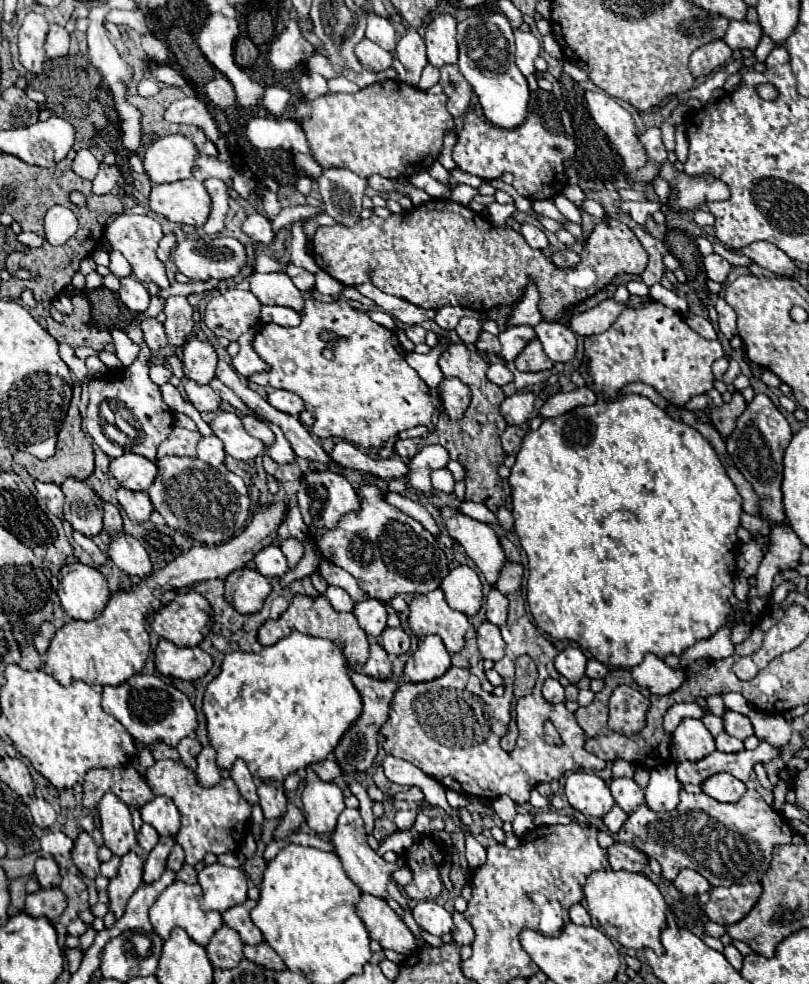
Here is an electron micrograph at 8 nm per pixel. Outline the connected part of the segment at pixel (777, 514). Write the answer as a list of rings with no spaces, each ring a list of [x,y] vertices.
[[[757,394],[751,404],[747,404],[745,412],[737,420],[737,428],[727,438],[727,452],[739,472],[753,484],[755,492],[761,498],[761,512],[769,520],[769,524],[785,522],[783,512],[783,494],[781,494],[781,480],[783,480],[783,452],[791,440],[793,432],[785,416],[777,410],[777,406],[765,394]]]

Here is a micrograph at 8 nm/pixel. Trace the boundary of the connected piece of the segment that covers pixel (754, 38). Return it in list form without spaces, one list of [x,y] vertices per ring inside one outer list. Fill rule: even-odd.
[[[733,20],[723,36],[723,42],[733,50],[733,52],[739,52],[739,50],[753,50],[761,40],[761,26],[755,22],[737,22]]]

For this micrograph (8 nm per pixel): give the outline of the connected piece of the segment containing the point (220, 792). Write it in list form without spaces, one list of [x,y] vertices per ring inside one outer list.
[[[195,734],[183,738],[177,750],[181,754],[179,762],[159,760],[147,770],[145,778],[147,778],[147,784],[151,784],[151,790],[157,796],[171,798],[181,814],[181,830],[177,834],[177,844],[185,850],[185,862],[195,866],[209,852],[215,856],[237,852],[239,844],[247,836],[251,806],[243,800],[243,796],[239,794],[231,778],[223,778],[219,784],[211,788],[203,788],[197,784],[197,778],[195,778],[197,760],[195,758],[201,750],[201,744],[197,742]]]

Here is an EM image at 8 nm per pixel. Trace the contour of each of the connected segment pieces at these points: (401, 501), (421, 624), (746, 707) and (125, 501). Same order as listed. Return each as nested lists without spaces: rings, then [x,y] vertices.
[[[387,494],[387,502],[391,504],[391,506],[395,506],[395,508],[399,508],[401,512],[405,512],[407,516],[411,516],[411,518],[415,518],[415,520],[419,520],[433,536],[437,536],[439,534],[439,528],[437,528],[437,524],[435,524],[435,520],[433,520],[433,516],[425,510],[425,506],[423,504],[419,504],[419,502],[415,502],[415,500],[409,500],[409,498],[405,498],[405,496],[401,496],[401,494]]]
[[[437,588],[427,594],[415,594],[409,604],[409,628],[417,638],[437,634],[445,648],[455,654],[465,646],[465,632],[469,628],[467,616],[451,610],[445,602],[443,590]]]
[[[730,692],[724,694],[722,696],[723,702],[729,710],[733,710],[733,712],[739,712],[739,714],[749,714],[749,710],[751,710],[751,704],[743,698],[743,696],[737,692]]]
[[[117,488],[117,502],[127,512],[129,520],[135,524],[143,524],[143,520],[149,520],[153,512],[153,504],[145,492],[131,492],[125,488]]]

